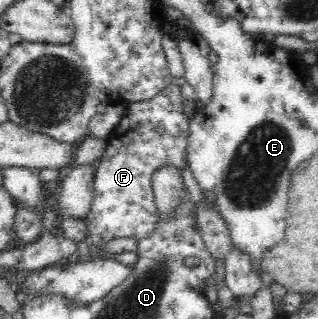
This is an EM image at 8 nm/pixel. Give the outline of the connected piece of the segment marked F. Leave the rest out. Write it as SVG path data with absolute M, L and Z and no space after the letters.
M174 81L155 98L125 105L124 115L107 137L105 150L97 160L93 202L89 215L83 220L89 231L88 242L95 253L103 252L103 246L113 238L141 240L153 234L159 217L151 176L167 164L179 171L188 164L186 150L190 120L183 111L185 100L181 86Z

